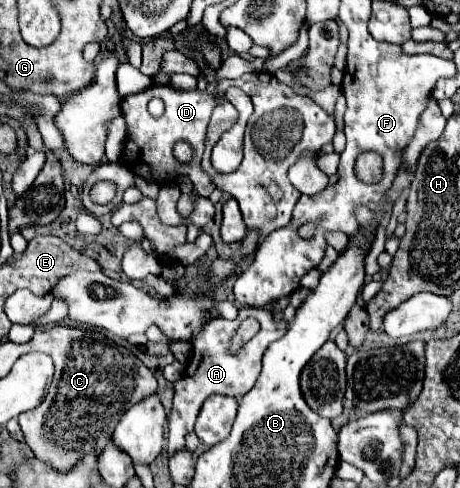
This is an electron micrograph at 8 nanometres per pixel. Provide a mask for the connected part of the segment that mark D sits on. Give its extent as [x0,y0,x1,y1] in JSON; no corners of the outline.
[122,85,220,197]

